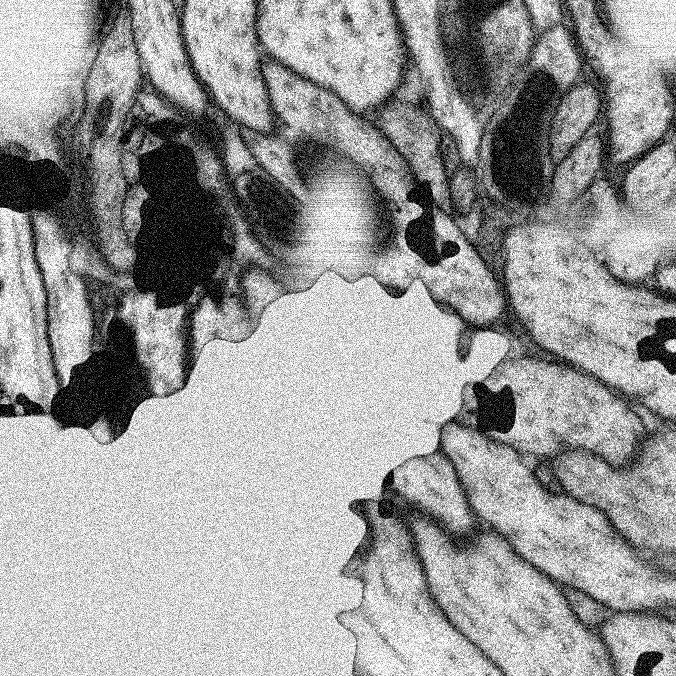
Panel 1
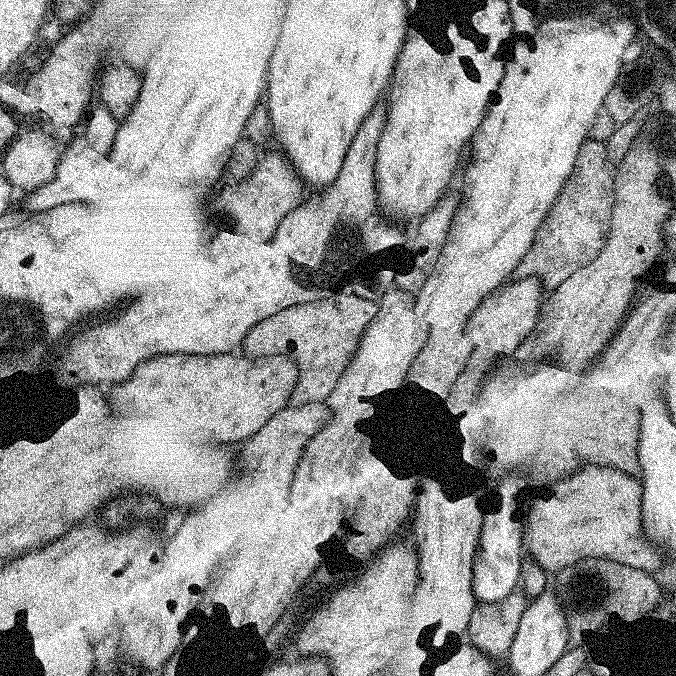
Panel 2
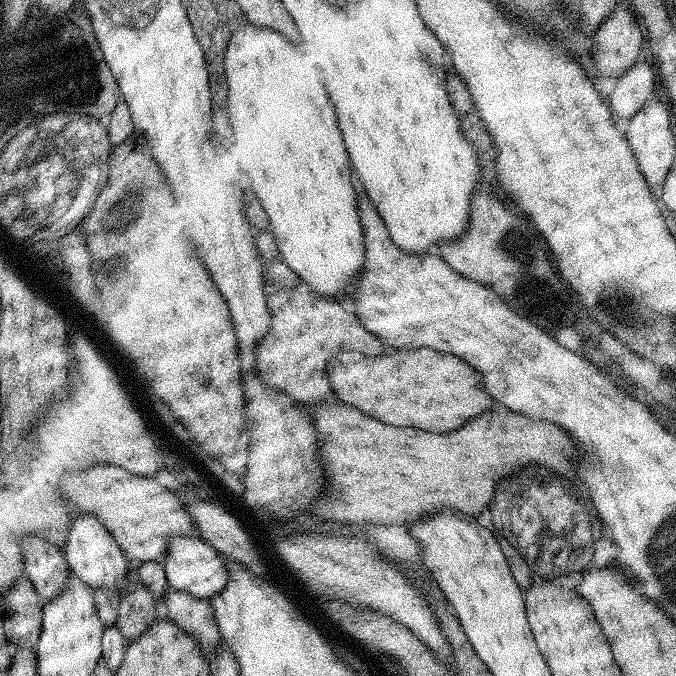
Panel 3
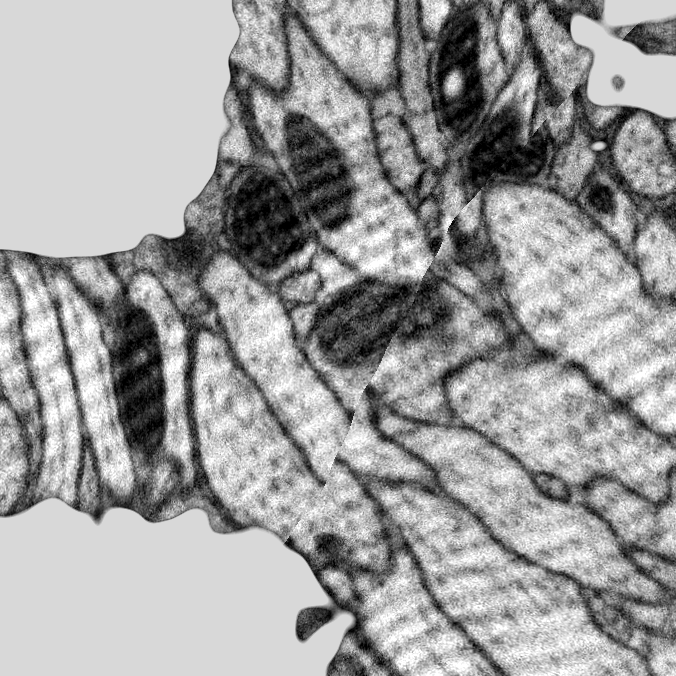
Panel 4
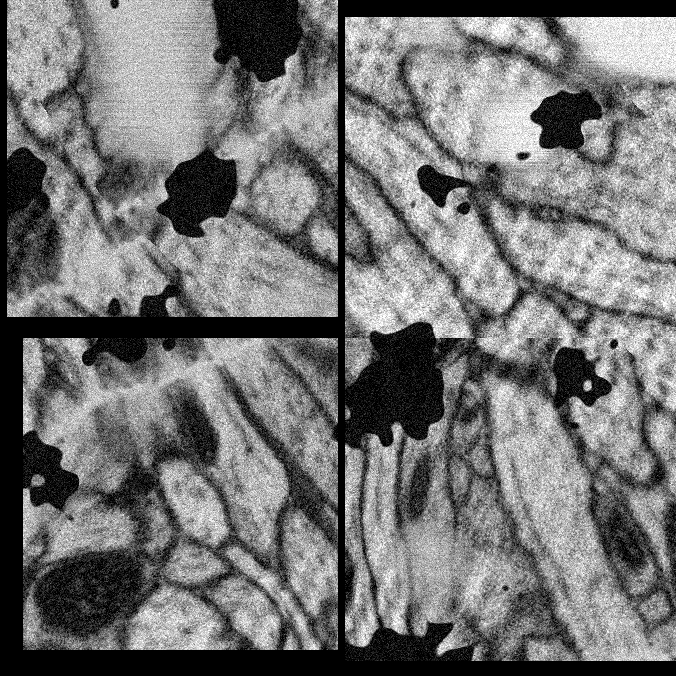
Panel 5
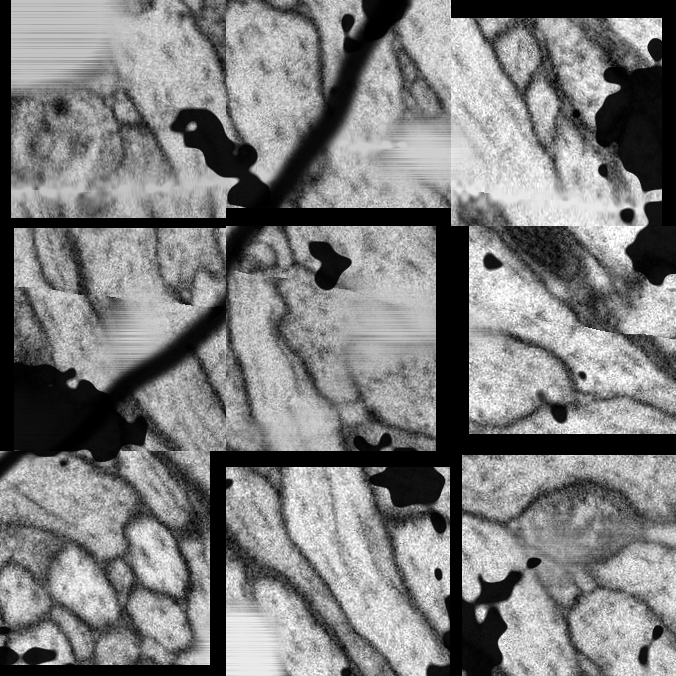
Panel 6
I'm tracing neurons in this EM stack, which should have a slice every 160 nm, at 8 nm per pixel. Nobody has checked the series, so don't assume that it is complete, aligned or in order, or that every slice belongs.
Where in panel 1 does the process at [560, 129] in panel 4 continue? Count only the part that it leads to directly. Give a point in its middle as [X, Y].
[580, 108]

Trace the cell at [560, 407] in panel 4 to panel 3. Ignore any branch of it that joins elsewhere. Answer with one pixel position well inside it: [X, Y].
[422, 389]

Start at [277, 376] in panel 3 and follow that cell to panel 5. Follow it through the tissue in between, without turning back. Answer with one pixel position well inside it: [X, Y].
[368, 27]

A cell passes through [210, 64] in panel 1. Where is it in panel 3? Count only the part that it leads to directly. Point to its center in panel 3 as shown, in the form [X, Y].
[295, 154]

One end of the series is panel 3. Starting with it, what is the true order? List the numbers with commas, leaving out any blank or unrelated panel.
3, 6, 2, 5, 1, 4

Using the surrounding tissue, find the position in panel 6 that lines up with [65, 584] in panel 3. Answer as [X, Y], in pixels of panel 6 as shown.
[29, 582]

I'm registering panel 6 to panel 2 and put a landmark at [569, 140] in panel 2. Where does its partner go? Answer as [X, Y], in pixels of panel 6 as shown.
[167, 137]

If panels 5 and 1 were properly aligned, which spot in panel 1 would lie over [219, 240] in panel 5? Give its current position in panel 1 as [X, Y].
[577, 271]

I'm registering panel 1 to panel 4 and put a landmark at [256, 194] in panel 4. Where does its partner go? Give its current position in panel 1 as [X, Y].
[258, 196]

